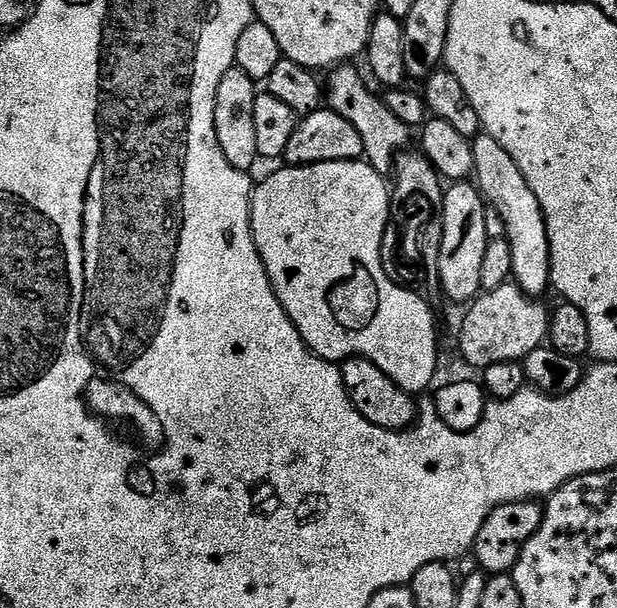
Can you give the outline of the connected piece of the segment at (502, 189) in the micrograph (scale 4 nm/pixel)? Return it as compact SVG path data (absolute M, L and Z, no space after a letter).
M479 134L472 143L472 180L482 193L483 200L492 209L493 215L500 218L504 238L508 246L512 246L513 283L528 297L545 297L545 292L550 288L550 247L546 219L540 210L540 202L536 202L532 186L524 178L524 174L520 174L520 166L512 162L512 154L508 154L508 150L504 150L504 146L496 142L496 138Z

